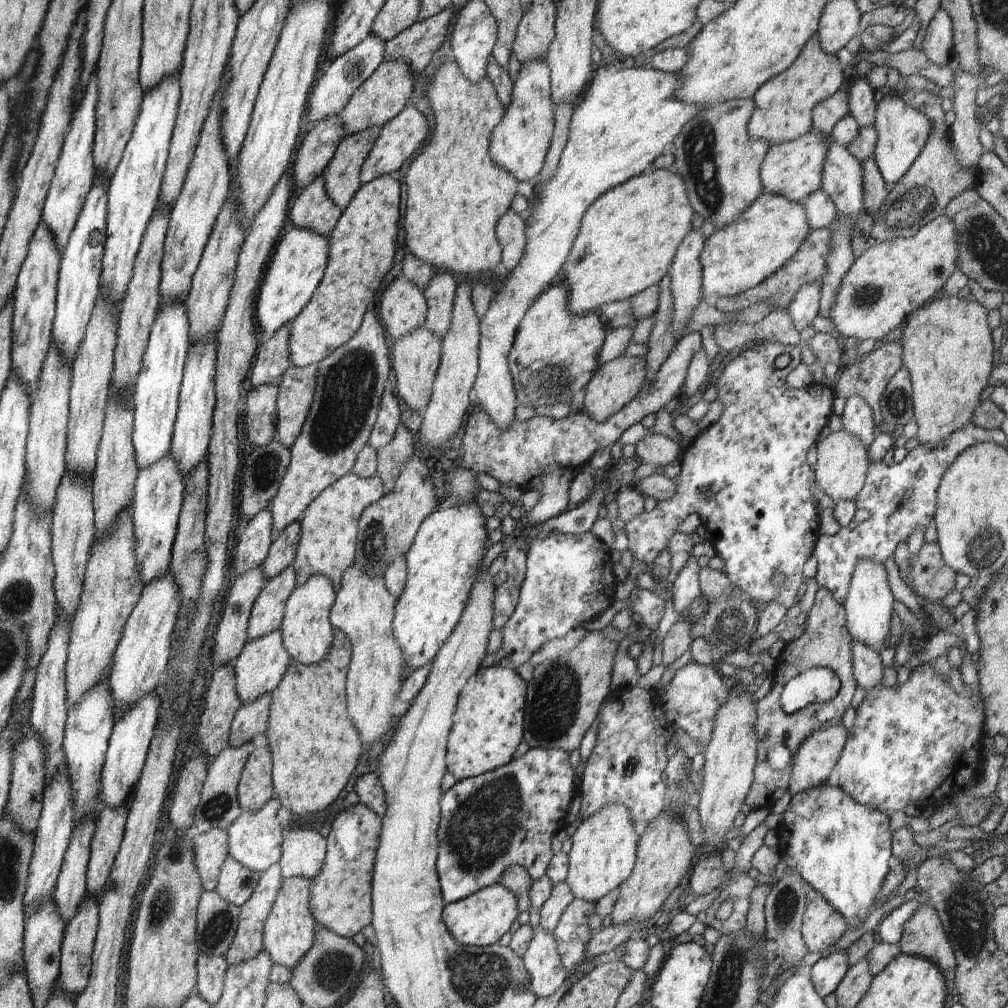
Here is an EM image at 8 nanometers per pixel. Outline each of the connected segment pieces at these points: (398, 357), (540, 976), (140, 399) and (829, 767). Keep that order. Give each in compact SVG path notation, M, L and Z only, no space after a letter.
M426 326L411 330L410 333L394 340L392 348L392 368L396 374L396 384L403 402L412 411L422 414L430 402L435 376L441 361L442 339Z
M540 926L532 929L532 932L526 954L522 958L531 976L531 990L537 998L546 998L562 986L570 973L558 956L553 933Z
M182 300L162 304L151 326L142 368L133 390L134 418L132 444L139 470L147 469L171 452L171 440L179 407L179 390L189 353L189 322Z
M834 723L810 733L792 757L789 789L792 795L828 783L847 741L847 730Z

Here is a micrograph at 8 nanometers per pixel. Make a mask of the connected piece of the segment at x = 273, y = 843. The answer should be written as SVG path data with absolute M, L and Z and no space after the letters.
M276 797L270 799L258 812L244 811L227 830L229 856L251 871L261 873L281 859L281 844L285 828L276 818L281 807Z

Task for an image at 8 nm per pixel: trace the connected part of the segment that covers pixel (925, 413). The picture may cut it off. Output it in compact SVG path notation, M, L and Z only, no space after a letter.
M942 292L914 310L905 318L901 334L902 364L910 375L913 388L913 413L917 422L919 444L930 447L942 445L958 427L971 422L974 409L982 402L980 393L987 386L987 380L994 364L994 343L988 327L987 310L974 297L959 298Z

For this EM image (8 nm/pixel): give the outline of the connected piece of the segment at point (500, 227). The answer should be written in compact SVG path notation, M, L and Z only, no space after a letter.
M508 209L498 219L495 233L502 247L501 266L505 271L511 271L520 262L525 251L525 215Z

